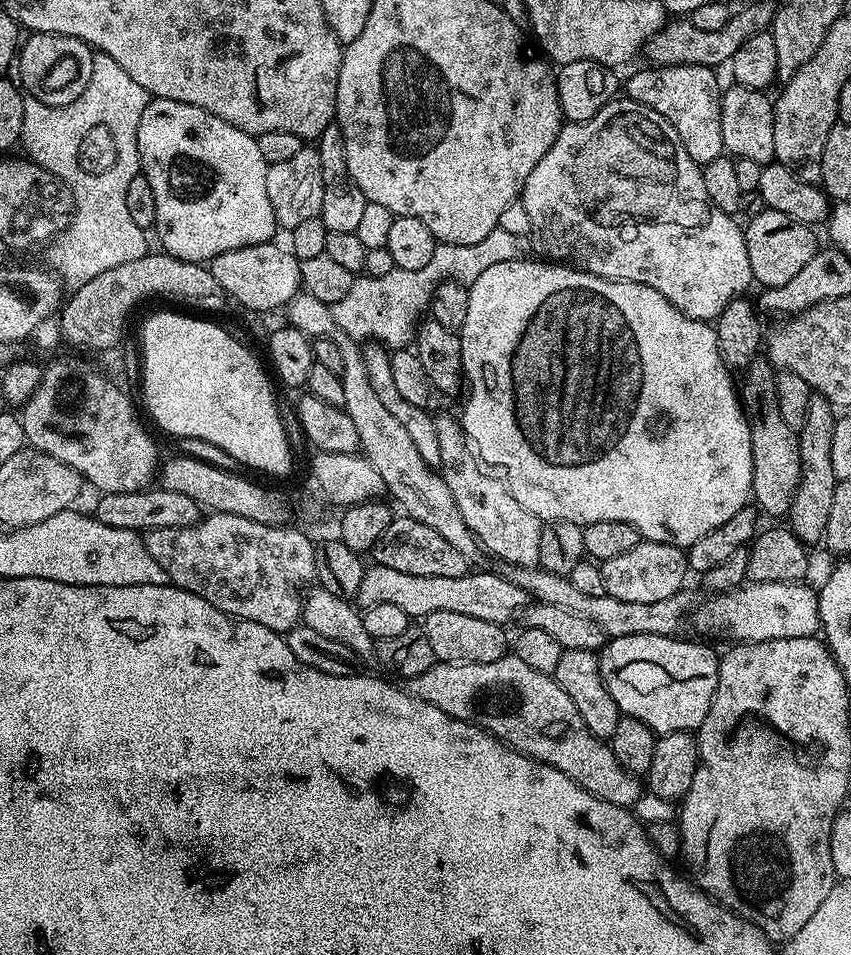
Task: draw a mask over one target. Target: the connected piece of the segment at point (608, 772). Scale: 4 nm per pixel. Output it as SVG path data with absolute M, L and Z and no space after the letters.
M506 654L498 662L437 662L426 674L407 681L406 688L430 706L492 733L514 751L562 770L599 800L631 809L642 794L641 781L639 784L639 779L621 766L605 741L586 730L586 722L578 714L578 706L570 702L570 694L558 686L555 678L526 666L515 654Z

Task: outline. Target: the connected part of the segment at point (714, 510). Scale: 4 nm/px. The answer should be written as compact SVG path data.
M540 258L532 259L498 262L498 266L490 266L490 270L484 270L482 274L478 274L476 281L468 288L470 307L466 309L466 322L458 330L462 342L462 362L466 365L466 380L467 383L468 380L472 383L472 393L464 404L464 413L459 413L458 416L460 425L464 427L465 436L478 449L479 459L485 465L493 464L496 468L504 468L503 475L506 477L508 489L512 491L514 498L518 498L518 502L526 506L526 510L530 510L530 514L537 516L540 521L565 520L581 526L590 522L630 522L630 526L637 528L643 539L663 544L677 544L682 549L688 549L694 542L698 542L698 538L702 538L702 534L710 534L710 530L720 528L722 522L730 522L734 514L738 514L746 507L752 495L751 426L748 424L748 418L742 407L737 385L732 385L733 373L724 365L724 359L720 356L715 327L703 320L690 319L686 314L679 312L665 296L658 294L658 290L645 284L631 284L625 280L604 280L601 276L591 276L588 272L580 271L579 268L545 262Z

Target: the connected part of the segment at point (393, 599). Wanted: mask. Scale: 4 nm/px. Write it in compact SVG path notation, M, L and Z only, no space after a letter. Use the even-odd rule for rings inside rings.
M373 563L365 567L362 586L354 600L361 609L390 602L406 610L409 618L423 618L438 610L454 610L454 614L470 614L470 618L482 618L482 622L508 626L515 616L517 619L530 597L507 575L499 576L496 572L469 570L462 578L438 578L426 574L402 574L402 570L390 570L390 566Z

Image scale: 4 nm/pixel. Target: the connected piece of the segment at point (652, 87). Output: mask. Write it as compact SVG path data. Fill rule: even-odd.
M675 64L665 68L644 66L641 72L636 72L629 78L628 84L626 80L627 99L637 100L639 104L650 106L650 110L662 114L662 118L666 118L666 122L670 122L670 126L678 130L678 138L682 138L682 146L686 146L686 154L690 154L694 163L701 166L709 164L711 160L718 158L724 152L722 122L720 121L722 84L716 81L716 74L713 69L697 64Z

